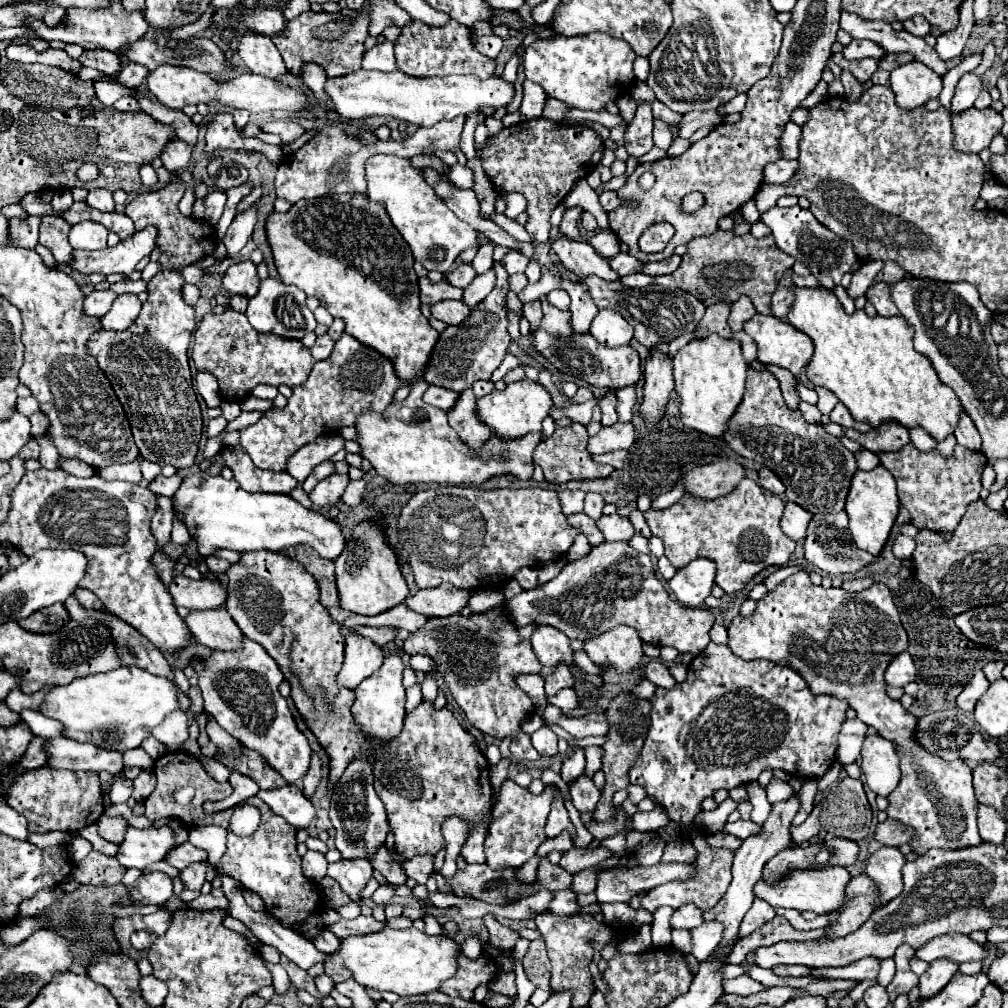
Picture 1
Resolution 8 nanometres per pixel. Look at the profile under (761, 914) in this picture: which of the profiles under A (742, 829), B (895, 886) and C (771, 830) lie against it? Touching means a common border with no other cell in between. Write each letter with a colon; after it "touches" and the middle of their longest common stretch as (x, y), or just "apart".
A: apart
B: apart
C: touches (742, 917)

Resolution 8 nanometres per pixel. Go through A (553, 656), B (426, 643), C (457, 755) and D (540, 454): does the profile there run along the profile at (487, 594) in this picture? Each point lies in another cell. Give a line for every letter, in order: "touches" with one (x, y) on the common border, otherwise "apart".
A: apart
B: touches (484, 611)
C: apart
D: apart

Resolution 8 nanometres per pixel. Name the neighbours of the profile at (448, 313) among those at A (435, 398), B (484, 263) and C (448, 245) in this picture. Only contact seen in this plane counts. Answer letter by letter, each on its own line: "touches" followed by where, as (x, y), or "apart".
A: apart
B: apart
C: apart

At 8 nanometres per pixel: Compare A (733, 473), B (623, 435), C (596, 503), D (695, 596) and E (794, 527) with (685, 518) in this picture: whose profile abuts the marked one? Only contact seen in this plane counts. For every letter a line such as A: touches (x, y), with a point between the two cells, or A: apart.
A: touches (715, 497)
B: apart
C: apart
D: touches (703, 557)
E: touches (780, 525)

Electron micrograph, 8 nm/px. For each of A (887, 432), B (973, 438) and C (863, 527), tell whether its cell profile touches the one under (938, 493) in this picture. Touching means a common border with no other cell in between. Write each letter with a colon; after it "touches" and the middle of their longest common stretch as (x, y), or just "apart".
A: touches (894, 451)
B: touches (967, 448)
C: touches (895, 481)

